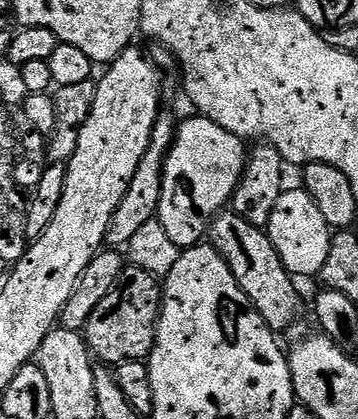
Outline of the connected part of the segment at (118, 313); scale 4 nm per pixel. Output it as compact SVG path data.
M131 263L123 268L112 291L108 291L108 295L104 295L89 313L84 330L87 346L99 362L117 367L125 361L146 361L149 358L154 349L158 316L162 313L163 288L163 282L148 271Z

